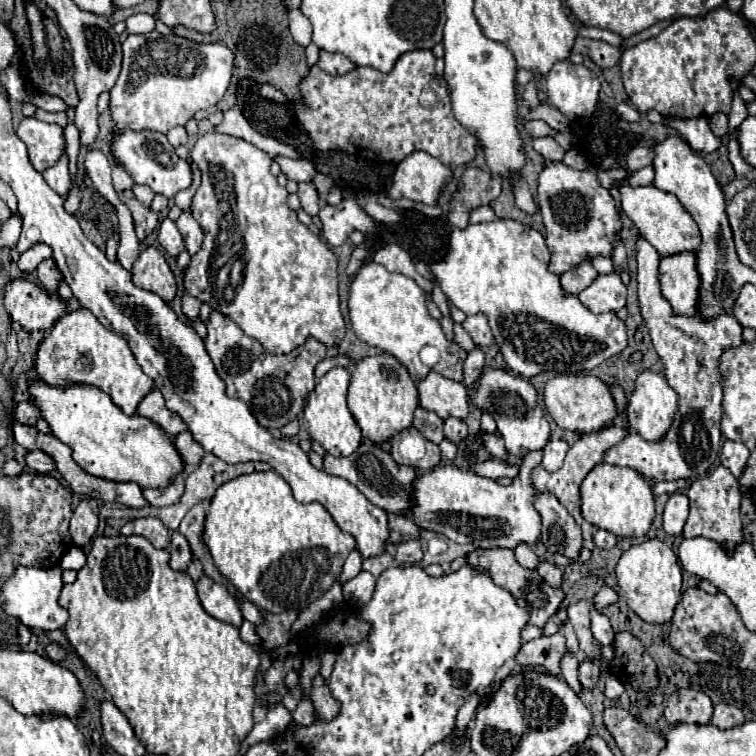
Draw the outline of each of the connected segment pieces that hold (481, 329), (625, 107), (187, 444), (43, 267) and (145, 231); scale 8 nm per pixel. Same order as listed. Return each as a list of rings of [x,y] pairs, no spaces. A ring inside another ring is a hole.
[[[467,316],[465,322],[463,322],[463,328],[473,338],[473,342],[477,346],[481,346],[481,348],[491,346],[495,342],[493,334],[491,334],[491,328],[489,328],[489,322],[487,322],[485,316]]]
[[[619,104],[619,106],[617,106],[617,114],[619,114],[623,120],[627,120],[627,122],[637,122],[637,120],[639,120],[639,112],[637,112],[633,106],[629,106],[629,104]]]
[[[189,430],[181,432],[181,434],[173,440],[173,444],[175,444],[175,448],[177,448],[177,452],[179,452],[179,456],[181,456],[181,460],[183,460],[185,464],[199,464],[199,460],[201,460],[203,454],[205,454],[205,450],[201,448],[201,444],[193,440],[193,436],[191,436]]]
[[[49,258],[45,262],[41,262],[37,266],[37,276],[39,276],[39,282],[41,286],[49,292],[49,294],[57,294],[57,288],[59,288],[59,282],[61,282],[61,272],[59,268],[55,266],[55,260]]]
[[[123,190],[119,192],[119,200],[129,206],[131,214],[133,214],[133,222],[135,222],[135,232],[139,242],[143,242],[157,226],[157,214],[145,206],[141,206],[141,202],[133,196],[131,190]]]

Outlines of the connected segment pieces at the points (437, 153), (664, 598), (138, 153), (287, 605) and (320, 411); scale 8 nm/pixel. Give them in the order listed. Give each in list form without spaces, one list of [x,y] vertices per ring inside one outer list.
[[[431,50],[405,52],[389,74],[383,74],[369,66],[357,66],[353,72],[343,76],[331,76],[319,66],[309,68],[309,76],[301,82],[301,96],[305,104],[297,104],[297,116],[303,128],[309,132],[315,148],[319,150],[345,150],[353,152],[353,146],[365,150],[369,158],[399,164],[411,152],[423,150],[435,156],[441,164],[455,168],[475,160],[481,148],[479,138],[471,134],[463,124],[455,120],[451,110],[451,98],[447,82],[435,74],[435,56]]]
[[[647,540],[631,546],[619,560],[617,584],[627,606],[649,624],[667,624],[675,612],[675,604],[681,600],[681,566],[673,550],[661,540]]]
[[[147,130],[145,132],[125,132],[125,134],[115,132],[111,148],[113,148],[115,160],[119,160],[125,166],[125,170],[133,176],[133,180],[137,184],[149,186],[155,194],[175,198],[177,192],[193,184],[193,172],[189,168],[189,162],[175,154],[175,148],[169,144],[165,134],[147,132]]]
[[[275,470],[243,474],[219,486],[207,512],[203,540],[213,556],[215,566],[233,582],[239,594],[257,604],[261,610],[269,612],[305,610],[315,598],[327,592],[333,582],[337,582],[343,562],[355,548],[355,538],[345,534],[319,502],[295,502],[289,484]]]
[[[333,368],[329,370],[313,388],[313,392],[307,398],[307,406],[303,408],[303,420],[307,424],[309,436],[313,440],[317,440],[331,456],[349,456],[353,454],[363,436],[361,436],[361,428],[357,426],[353,414],[347,408],[347,388],[349,388],[349,380],[351,374],[347,368]]]

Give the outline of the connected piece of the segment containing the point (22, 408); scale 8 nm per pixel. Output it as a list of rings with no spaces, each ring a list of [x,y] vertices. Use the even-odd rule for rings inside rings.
[[[19,402],[15,408],[15,420],[19,424],[31,424],[35,426],[35,422],[39,420],[39,410],[35,404],[31,402]]]

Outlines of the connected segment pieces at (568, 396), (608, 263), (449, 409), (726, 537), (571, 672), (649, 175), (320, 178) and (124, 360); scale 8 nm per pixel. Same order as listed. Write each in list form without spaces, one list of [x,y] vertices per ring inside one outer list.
[[[555,376],[545,384],[545,408],[555,420],[559,428],[573,430],[579,434],[587,432],[599,432],[613,424],[613,420],[619,416],[617,404],[613,400],[613,394],[605,382],[601,382],[597,376]]]
[[[596,256],[591,260],[591,263],[599,274],[614,272],[613,262],[610,257]]]
[[[429,372],[425,380],[417,382],[419,390],[419,406],[425,410],[435,412],[441,420],[447,418],[459,418],[465,420],[469,414],[469,402],[467,402],[467,390],[453,382],[439,372]]]
[[[717,466],[703,480],[705,480],[705,484],[693,484],[691,482],[691,486],[685,490],[685,494],[689,498],[689,520],[683,528],[683,538],[705,536],[709,540],[715,540],[727,552],[731,552],[743,542],[741,514],[739,514],[741,490],[739,490],[737,478],[727,468]]]
[[[565,652],[563,660],[561,660],[561,676],[563,676],[563,678],[565,678],[565,682],[573,688],[573,692],[575,692],[575,694],[579,694],[579,692],[583,690],[583,686],[581,686],[581,682],[579,682],[577,666],[579,666],[577,658],[575,658],[575,656],[571,656],[569,652]]]
[[[645,166],[645,168],[637,170],[637,172],[633,172],[627,182],[633,188],[637,188],[637,186],[649,186],[653,182],[653,166]]]
[[[317,174],[317,176],[315,176],[315,180],[313,180],[313,184],[315,184],[315,188],[317,188],[319,196],[327,196],[327,194],[329,194],[329,190],[333,188],[331,178],[329,178],[329,176],[325,176],[325,174]]]
[[[77,308],[67,312],[65,316],[61,316],[55,326],[47,332],[47,336],[39,342],[37,352],[35,352],[35,370],[39,374],[41,380],[45,380],[47,384],[55,384],[55,386],[65,386],[65,384],[91,384],[101,388],[105,394],[111,396],[111,400],[125,412],[125,414],[135,414],[139,402],[143,400],[143,396],[153,388],[153,380],[141,370],[141,366],[137,364],[129,344],[125,338],[117,336],[115,332],[107,330],[87,308]]]

